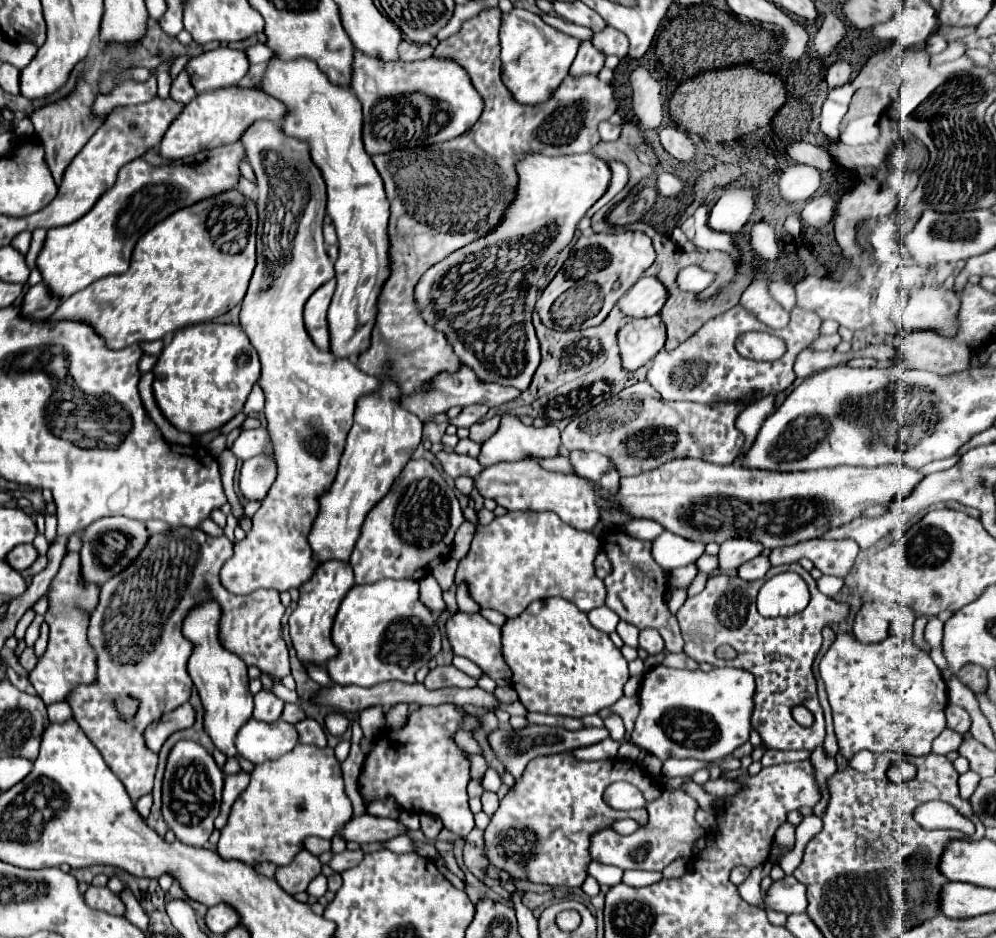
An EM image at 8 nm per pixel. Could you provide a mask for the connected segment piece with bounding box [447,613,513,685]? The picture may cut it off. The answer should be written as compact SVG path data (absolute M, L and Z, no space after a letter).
M457 613L447 621L447 637L449 637L449 643L451 643L455 655L461 655L461 657L467 657L469 661L473 661L497 685L509 685L511 683L513 673L511 673L511 669L507 667L507 663L503 659L503 653L501 653L501 629L497 625L489 623L481 615Z

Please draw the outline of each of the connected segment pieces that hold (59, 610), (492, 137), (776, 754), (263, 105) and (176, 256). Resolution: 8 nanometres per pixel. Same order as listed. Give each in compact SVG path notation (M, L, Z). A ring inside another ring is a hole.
M69 551L49 585L49 607L45 613L45 623L49 625L49 643L37 667L29 675L29 681L33 683L37 695L43 699L45 705L67 701L67 697L79 685L93 685L97 681L97 653L89 645L87 629L91 613L97 609L99 603L99 591L101 589L95 583L83 581L81 557L79 553Z
M485 9L467 19L457 35L441 41L433 51L433 57L437 55L437 59L455 61L471 77L473 87L485 103L479 121L451 141L419 149L399 149L373 157L391 203L391 275L383 283L377 299L371 345L357 357L355 365L367 375L395 381L405 395L421 389L429 377L441 371L453 373L461 365L445 335L425 325L419 315L413 299L413 289L419 277L433 263L445 259L445 255L465 247L465 243L471 243L477 235L485 235L489 227L497 225L501 211L513 201L513 191L517 187L513 167L517 159L523 159L529 153L551 157L587 153L599 143L597 123L609 119L617 109L611 85L587 75L581 79L567 77L557 89L557 95L539 107L525 107L513 101L499 75L499 25L501 11ZM391 227L395 227L395 233L391 233Z
M767 749L763 759L761 759L761 765L763 767L771 767L771 765L779 765L779 763L789 763L789 761L805 761L811 757L811 751L773 751L773 749Z
M227 87L211 93L201 93L193 101L189 101L183 107L183 111L173 119L157 149L163 159L191 157L191 155L197 155L199 151L239 141L241 131L245 131L245 127L249 127L249 123L257 119L281 121L283 117L285 117L285 105L255 87L251 89Z
M229 189L223 191L221 195L213 195L207 199L201 199L199 203L193 203L189 207L183 207L175 213L171 213L163 223L157 223L157 227L153 227L151 231L147 231L135 245L133 249L133 257L131 257L131 267L127 269L127 273L123 275L113 275L113 277L105 277L97 283L93 283L93 287L85 287L85 291L79 291L77 295L71 295L69 299L61 301L59 307L55 309L55 313L51 315L49 321L61 321L61 319L69 319L69 321L83 321L89 323L89 327L95 329L95 333L105 341L105 345L109 349L123 349L129 347L133 343L141 343L141 341L155 341L165 337L167 333L173 333L185 325L193 325L193 323L203 323L203 321L211 321L217 315L229 311L231 307L235 307L247 291L247 283L253 275L255 269L255 229L257 229L257 203L249 197L245 197L243 193L239 193L237 189Z

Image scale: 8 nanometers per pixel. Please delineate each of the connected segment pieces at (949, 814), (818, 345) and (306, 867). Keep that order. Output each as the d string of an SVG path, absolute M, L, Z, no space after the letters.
M940 800L926 802L916 808L913 818L925 829L957 829L965 835L975 833L971 819L962 816L954 807Z
M821 335L811 345L811 349L815 349L815 351L827 351L827 349L835 349L839 343L841 343L841 337L839 335Z
M301 849L295 859L285 865L285 867L277 867L275 871L275 881L277 885L289 893L289 895L295 895L299 891L305 891L309 881L313 877L317 877L321 873L321 863L315 855L311 855L309 851Z

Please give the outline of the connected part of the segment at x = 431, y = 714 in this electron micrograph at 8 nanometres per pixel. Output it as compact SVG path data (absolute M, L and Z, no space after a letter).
M437 705L417 707L403 729L377 735L359 775L361 797L365 801L395 797L405 811L435 815L443 821L445 829L459 837L467 837L475 823L467 805L469 761L453 741L453 733L459 727L471 731L477 727L477 721L463 717L457 705Z

